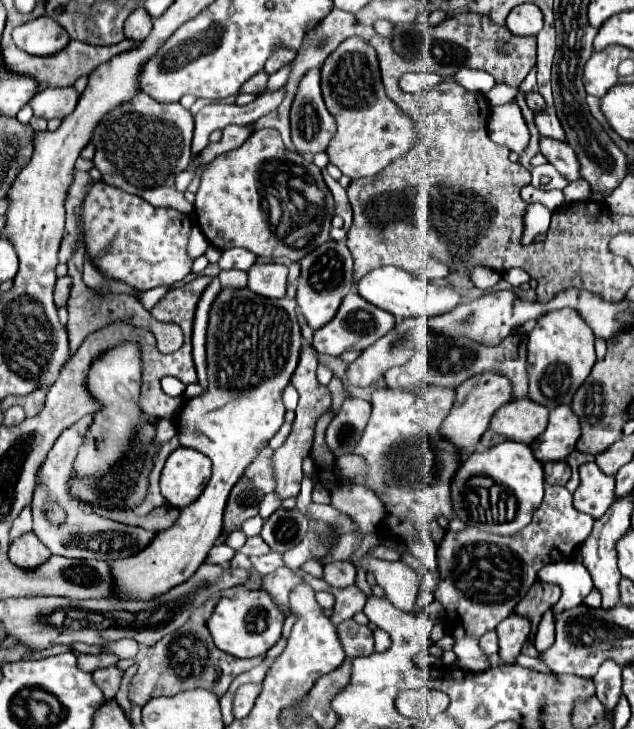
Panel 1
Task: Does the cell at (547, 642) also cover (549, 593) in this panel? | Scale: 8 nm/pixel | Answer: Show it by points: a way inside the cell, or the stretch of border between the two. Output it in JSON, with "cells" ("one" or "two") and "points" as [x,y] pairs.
{"cells":"two","points":[[534,644],[538,626],[542,620],[542,617],[544,616],[547,610],[550,610],[550,608],[552,608]]}

